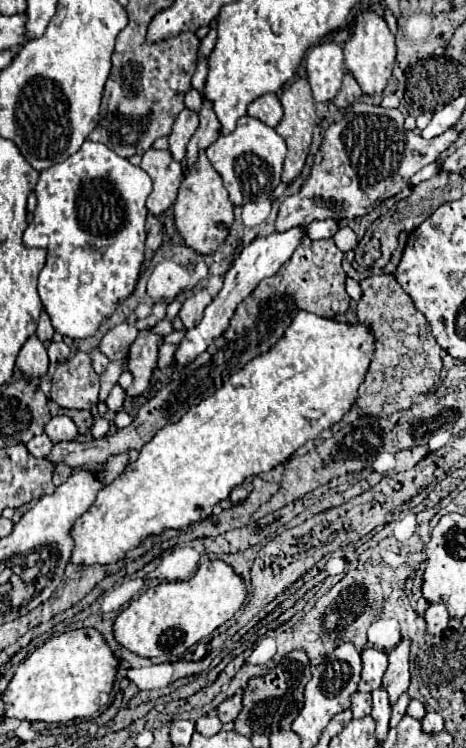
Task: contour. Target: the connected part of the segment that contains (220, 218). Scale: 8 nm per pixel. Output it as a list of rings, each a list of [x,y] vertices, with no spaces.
[[[203,150],[199,152],[197,164],[193,164],[193,168],[185,172],[173,210],[175,210],[173,214],[175,214],[175,226],[179,236],[197,254],[203,256],[213,254],[221,246],[221,242],[229,236],[229,230],[233,226],[233,204],[229,200],[229,194],[223,186],[219,172],[209,164]]]

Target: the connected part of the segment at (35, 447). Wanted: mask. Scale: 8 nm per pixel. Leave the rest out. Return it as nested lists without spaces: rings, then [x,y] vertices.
[[[41,434],[41,436],[35,436],[33,440],[29,440],[25,446],[29,448],[29,452],[31,452],[33,456],[43,458],[43,456],[47,456],[47,452],[53,448],[53,442],[51,442],[45,434]]]

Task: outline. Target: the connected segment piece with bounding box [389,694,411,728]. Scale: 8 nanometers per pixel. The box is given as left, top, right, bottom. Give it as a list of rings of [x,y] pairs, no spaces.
[[[403,694],[403,696],[395,702],[395,706],[393,706],[393,714],[391,714],[391,722],[389,722],[391,728],[395,728],[395,726],[399,724],[399,720],[405,716],[405,710],[407,710],[409,700],[411,700],[411,698],[409,698],[407,694]]]

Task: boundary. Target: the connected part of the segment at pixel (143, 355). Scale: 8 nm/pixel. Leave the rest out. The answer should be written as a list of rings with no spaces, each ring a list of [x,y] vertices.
[[[143,330],[137,340],[129,348],[129,366],[127,370],[133,374],[133,384],[127,390],[129,396],[139,396],[149,388],[151,374],[157,364],[157,350],[161,346],[163,338],[157,334],[151,334],[151,330]]]

